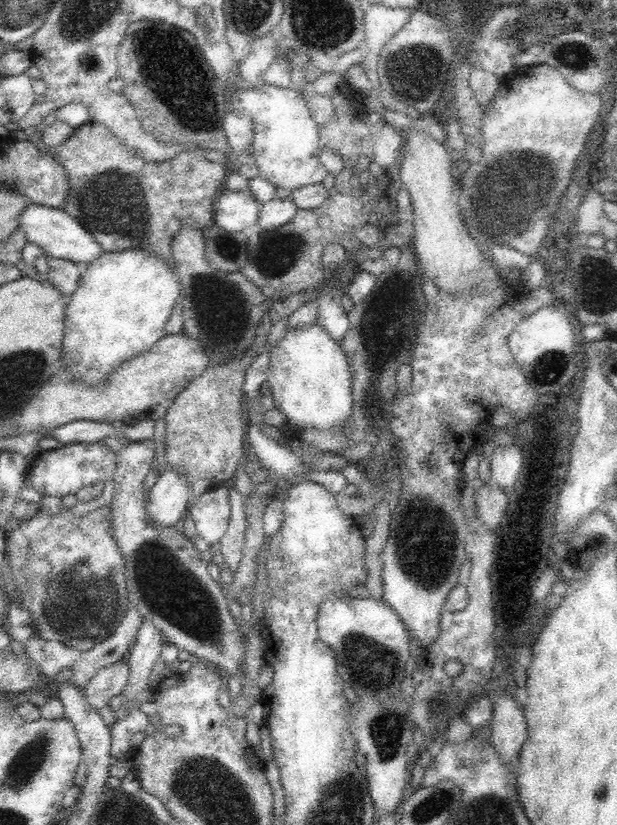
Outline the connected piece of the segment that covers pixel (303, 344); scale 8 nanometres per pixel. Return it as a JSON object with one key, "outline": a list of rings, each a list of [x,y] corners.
{"outline":[[[312,324],[308,328],[296,328],[287,332],[274,348],[269,348],[270,362],[265,382],[267,382],[275,409],[281,412],[288,424],[296,424],[302,430],[338,430],[342,428],[354,406],[352,396],[352,373],[346,353],[323,328]]]}

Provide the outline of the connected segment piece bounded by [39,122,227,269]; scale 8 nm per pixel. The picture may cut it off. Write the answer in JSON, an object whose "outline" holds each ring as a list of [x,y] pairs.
{"outline":[[[90,122],[83,128],[75,129],[62,145],[54,146],[51,149],[41,142],[39,145],[44,152],[57,158],[68,172],[71,190],[66,200],[66,207],[62,210],[75,218],[78,216],[77,220],[101,244],[103,252],[136,248],[136,250],[142,250],[150,256],[163,260],[173,269],[174,259],[172,259],[171,244],[174,235],[178,234],[178,230],[190,222],[204,227],[213,221],[214,198],[224,182],[227,161],[198,159],[189,151],[184,151],[171,161],[148,162],[132,153],[106,126],[97,122]]]}

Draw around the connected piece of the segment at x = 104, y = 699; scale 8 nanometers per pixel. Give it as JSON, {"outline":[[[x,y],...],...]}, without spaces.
{"outline":[[[127,659],[120,660],[116,664],[110,664],[103,670],[100,670],[89,684],[82,689],[82,694],[86,698],[86,703],[94,709],[100,711],[106,707],[111,698],[122,695],[122,690],[126,686],[130,666]]]}

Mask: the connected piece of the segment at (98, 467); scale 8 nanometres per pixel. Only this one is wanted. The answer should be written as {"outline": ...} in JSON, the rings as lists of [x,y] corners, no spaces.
{"outline":[[[102,442],[66,444],[56,450],[44,448],[38,453],[29,464],[25,479],[42,496],[48,494],[61,498],[66,494],[76,494],[79,488],[94,482],[111,480],[115,466],[115,452]]]}

